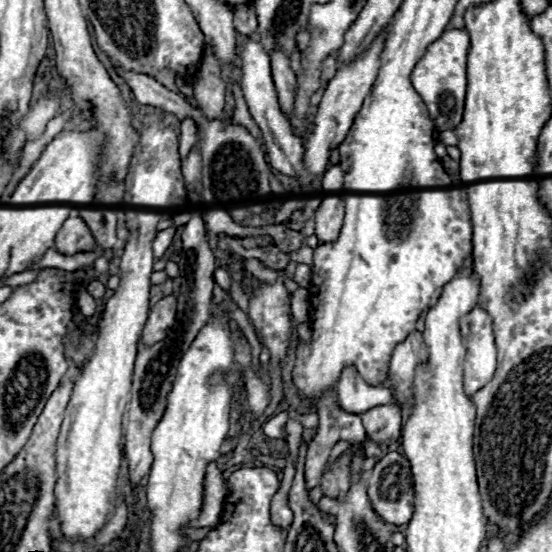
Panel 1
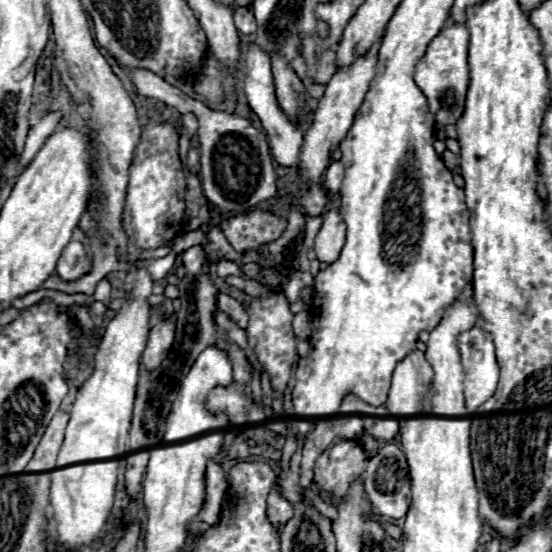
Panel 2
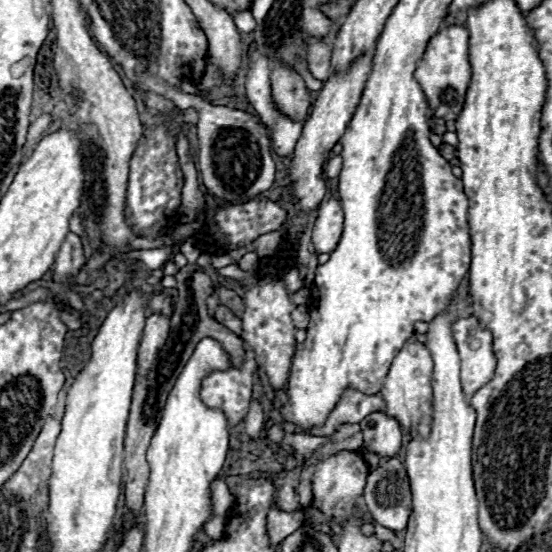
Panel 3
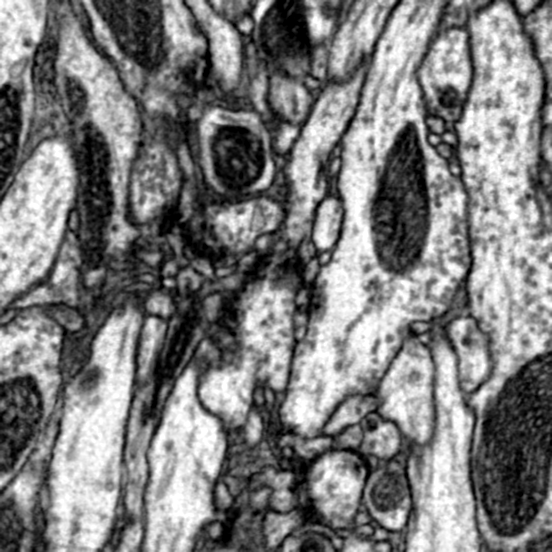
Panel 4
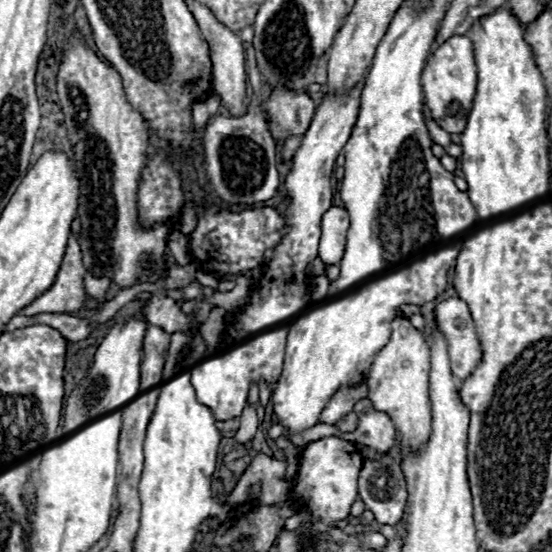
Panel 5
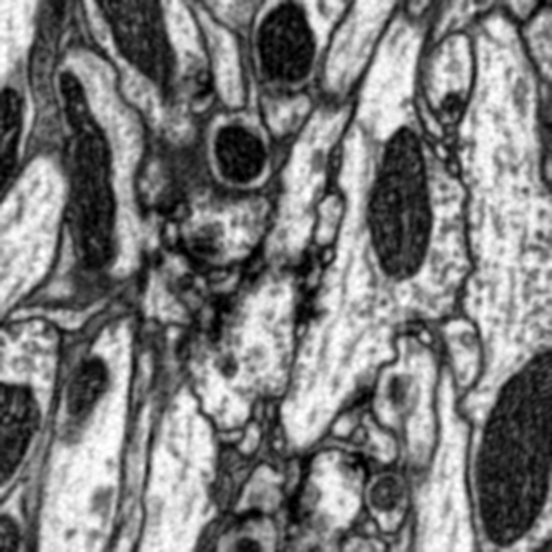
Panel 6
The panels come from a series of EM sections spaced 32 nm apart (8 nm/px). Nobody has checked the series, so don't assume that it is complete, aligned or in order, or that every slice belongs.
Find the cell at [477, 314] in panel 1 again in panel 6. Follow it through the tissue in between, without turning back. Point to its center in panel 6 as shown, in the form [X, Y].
[461, 344]

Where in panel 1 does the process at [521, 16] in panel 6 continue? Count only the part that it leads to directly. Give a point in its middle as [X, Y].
[532, 0]

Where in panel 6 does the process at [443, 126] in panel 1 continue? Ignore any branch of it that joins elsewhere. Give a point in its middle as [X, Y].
[447, 80]

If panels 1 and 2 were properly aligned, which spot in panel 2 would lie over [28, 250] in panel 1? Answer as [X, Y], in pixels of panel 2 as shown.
[29, 272]

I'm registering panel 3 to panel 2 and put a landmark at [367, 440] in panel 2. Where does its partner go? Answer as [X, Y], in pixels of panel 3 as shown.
[369, 453]

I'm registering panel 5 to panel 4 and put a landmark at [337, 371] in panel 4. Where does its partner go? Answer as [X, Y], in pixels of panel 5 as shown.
[330, 356]

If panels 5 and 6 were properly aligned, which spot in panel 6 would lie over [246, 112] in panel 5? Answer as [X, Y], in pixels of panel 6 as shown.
[243, 105]

